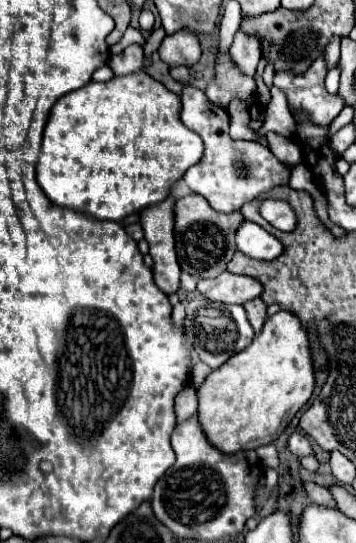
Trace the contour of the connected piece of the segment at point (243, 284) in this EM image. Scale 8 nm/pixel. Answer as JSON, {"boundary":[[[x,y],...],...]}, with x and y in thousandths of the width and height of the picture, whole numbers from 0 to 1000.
{"boundary":[[[624,501],[607,512],[562,516],[556,538],[584,552],[618,560],[685,560],[736,541],[736,523],[702,508],[669,508],[652,501]]]}

